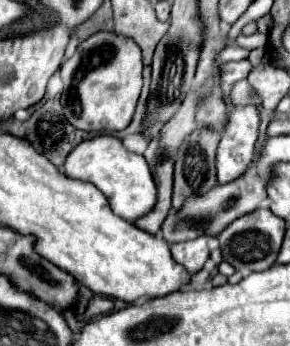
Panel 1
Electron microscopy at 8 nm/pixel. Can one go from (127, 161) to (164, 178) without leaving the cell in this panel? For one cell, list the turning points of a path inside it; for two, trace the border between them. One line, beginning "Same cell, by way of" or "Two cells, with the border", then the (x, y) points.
Two cells, with the border (134, 223), (137, 219), (142, 218), (142, 216), (145, 216), (154, 209), (158, 195), (154, 177), (143, 155)

